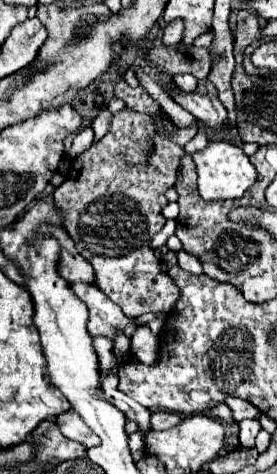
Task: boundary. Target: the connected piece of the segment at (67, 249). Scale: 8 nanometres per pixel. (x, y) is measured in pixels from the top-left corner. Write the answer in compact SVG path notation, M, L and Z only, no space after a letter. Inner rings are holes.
M49 229L49 233L53 233L59 241L61 241L61 261L59 261L59 273L69 281L69 283L93 283L93 267L89 265L89 261L85 261L85 257L81 257L81 253L77 253L73 239L67 237L67 233L63 229Z

